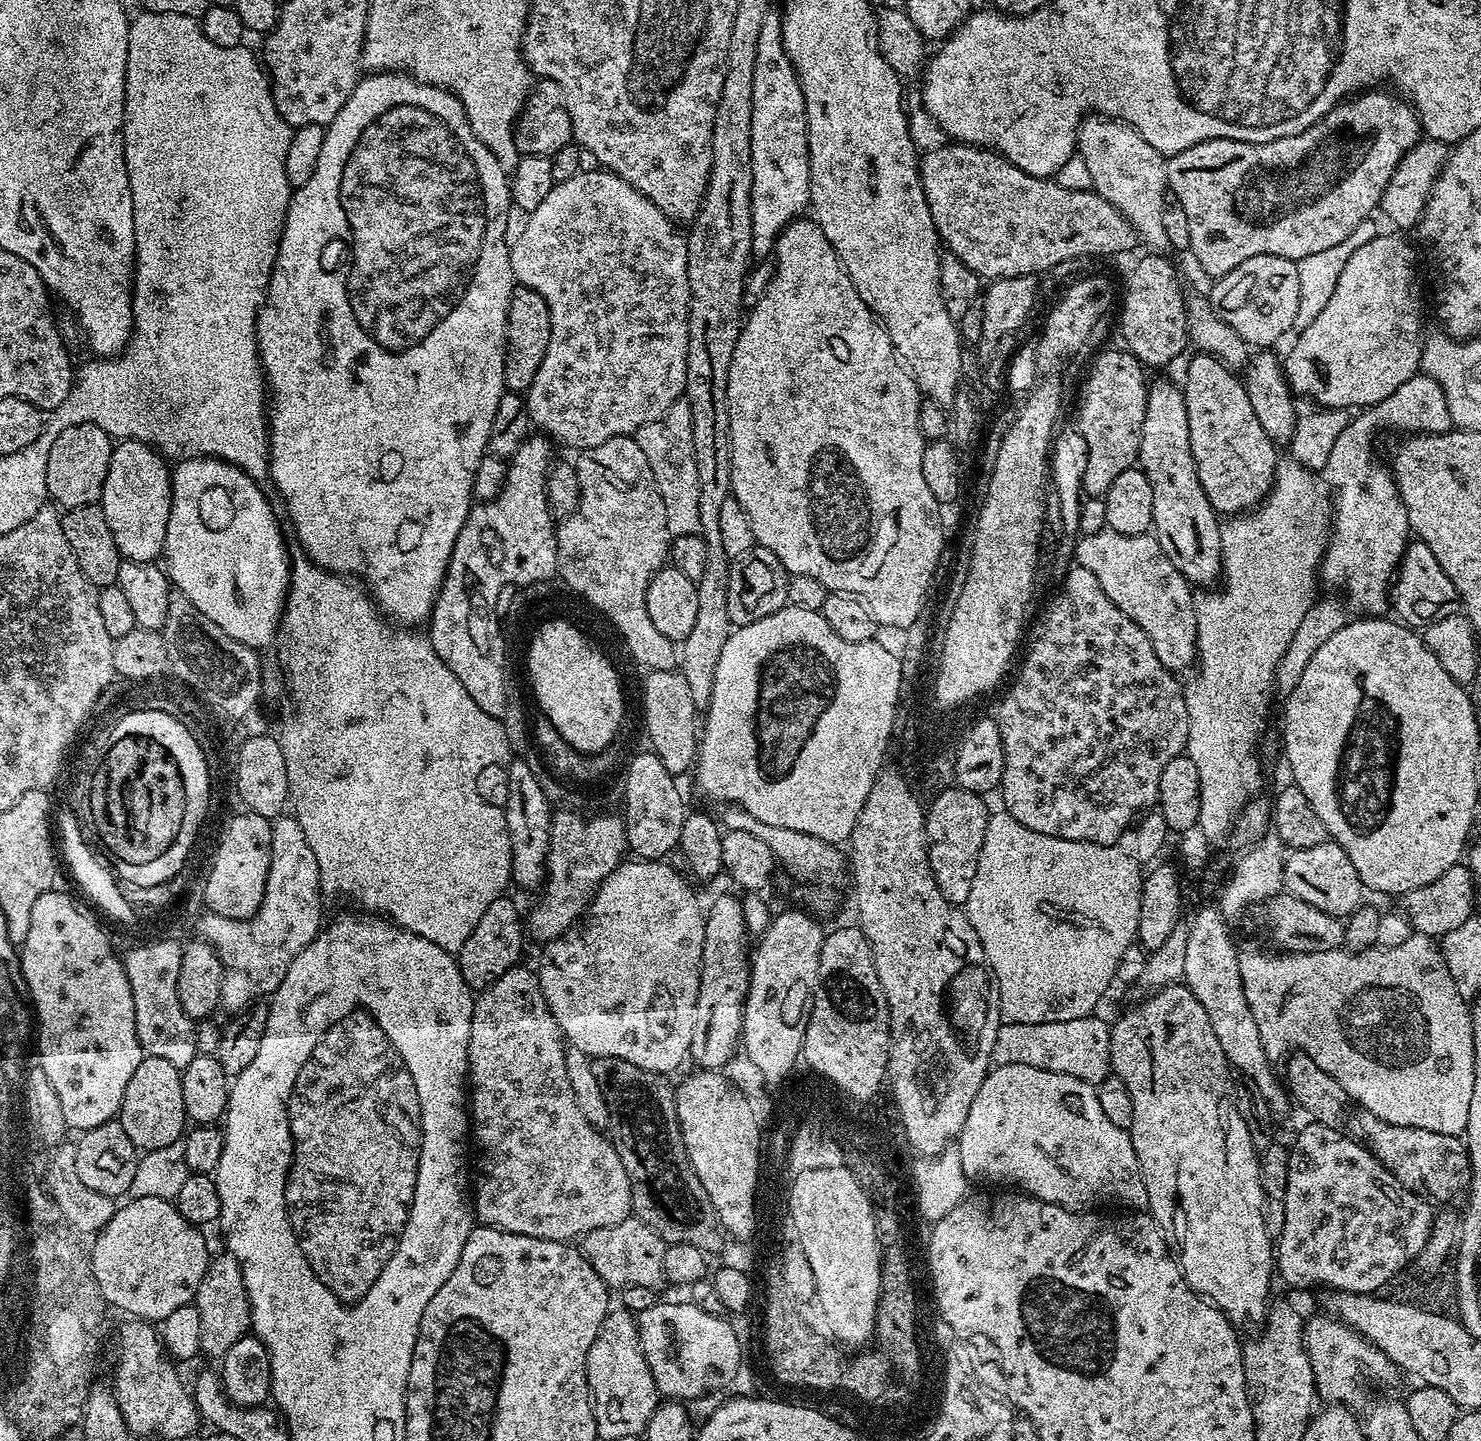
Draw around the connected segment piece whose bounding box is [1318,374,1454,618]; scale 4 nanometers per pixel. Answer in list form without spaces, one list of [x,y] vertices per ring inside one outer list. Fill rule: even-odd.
[[[1417,374],[1402,382],[1402,386],[1398,386],[1398,390],[1390,394],[1390,398],[1382,398],[1382,402],[1378,402],[1373,408],[1357,411],[1336,439],[1330,451],[1330,458],[1327,459],[1322,471],[1323,483],[1334,493],[1334,515],[1332,531],[1328,538],[1328,549],[1324,552],[1324,559],[1320,561],[1318,576],[1323,583],[1325,580],[1332,587],[1329,589],[1339,590],[1342,593],[1349,609],[1357,608],[1360,611],[1357,613],[1368,618],[1380,618],[1389,611],[1390,585],[1413,535],[1406,506],[1402,502],[1396,479],[1392,477],[1389,465],[1372,464],[1372,439],[1375,438],[1379,428],[1393,428],[1396,432],[1404,432],[1400,434],[1453,431],[1446,394],[1443,393],[1442,386],[1428,375]]]

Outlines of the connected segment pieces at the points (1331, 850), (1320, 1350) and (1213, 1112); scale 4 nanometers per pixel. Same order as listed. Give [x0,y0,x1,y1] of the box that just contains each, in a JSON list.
[[1284,842,1366,918],[1304,1314,1398,1405],[1109,982,1274,1326]]

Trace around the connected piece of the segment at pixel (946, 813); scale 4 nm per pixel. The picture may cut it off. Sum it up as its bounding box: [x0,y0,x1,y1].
[924,786,990,906]

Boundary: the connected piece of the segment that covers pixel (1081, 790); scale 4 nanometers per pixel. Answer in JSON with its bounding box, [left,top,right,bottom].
[994,566,1190,845]

